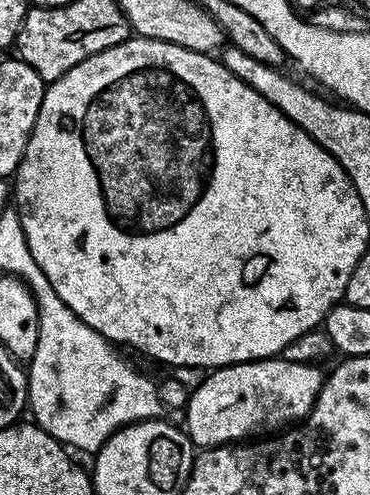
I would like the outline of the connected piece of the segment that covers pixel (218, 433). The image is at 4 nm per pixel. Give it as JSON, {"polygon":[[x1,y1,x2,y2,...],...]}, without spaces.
{"polygon":[[282,356,212,369,188,397,185,429,191,443,196,448,226,446,306,419,323,387,325,374,319,369,310,362,290,362]]}

